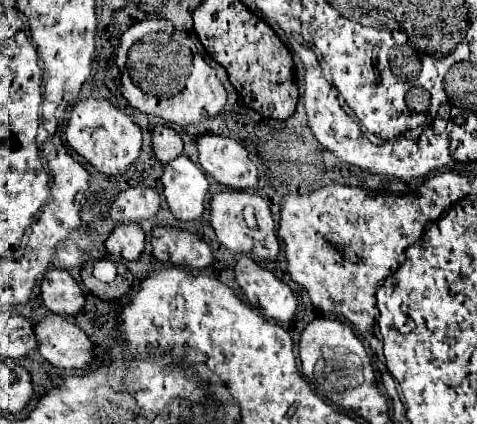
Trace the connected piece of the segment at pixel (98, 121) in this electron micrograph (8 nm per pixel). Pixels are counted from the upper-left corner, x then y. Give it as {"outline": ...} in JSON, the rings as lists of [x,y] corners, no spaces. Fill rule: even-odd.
{"outline":[[[83,99],[75,105],[71,111],[71,119],[65,131],[67,145],[79,153],[83,159],[87,159],[97,171],[105,175],[117,175],[123,173],[129,165],[133,165],[141,153],[141,127],[125,115],[121,109],[117,109],[107,99]]]}

